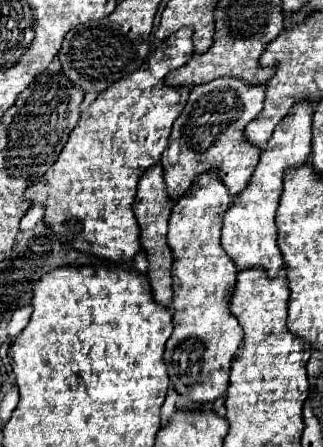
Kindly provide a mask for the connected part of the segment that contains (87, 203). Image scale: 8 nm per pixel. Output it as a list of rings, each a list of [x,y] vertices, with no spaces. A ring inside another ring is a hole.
[[[180,28],[160,48],[156,48],[136,72],[98,94],[90,108],[80,116],[80,122],[72,130],[58,160],[34,186],[26,190],[26,198],[32,204],[44,206],[44,222],[50,226],[50,232],[58,236],[58,240],[66,240],[78,252],[94,254],[110,262],[130,262],[140,252],[140,232],[132,212],[136,186],[140,176],[160,162],[164,148],[168,146],[172,124],[180,116],[190,94],[188,88],[176,90],[164,86],[164,78],[170,70],[184,66],[190,56],[192,28]]]

